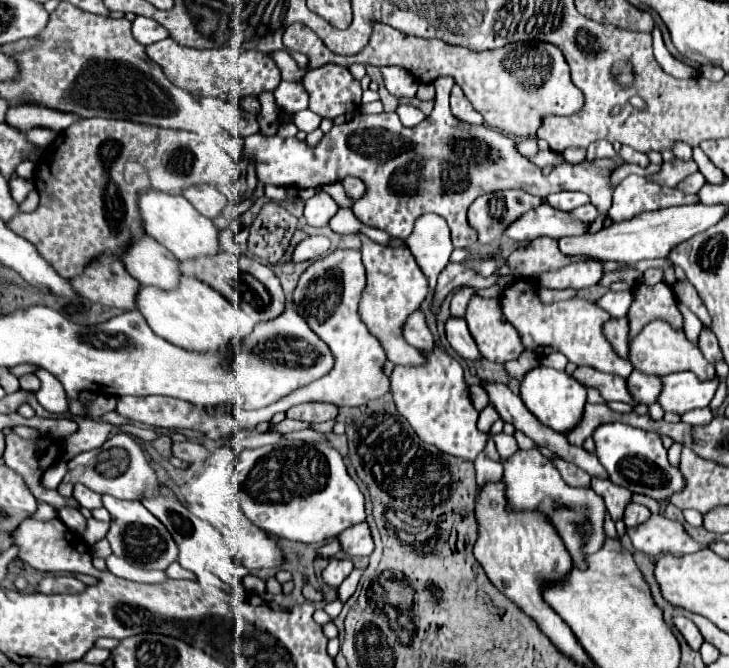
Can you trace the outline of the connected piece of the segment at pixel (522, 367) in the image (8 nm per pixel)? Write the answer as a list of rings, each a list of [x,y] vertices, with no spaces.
[[[525,351],[525,353],[523,353],[521,357],[517,357],[515,361],[509,361],[509,363],[505,365],[505,369],[507,369],[507,373],[509,373],[511,377],[523,379],[523,375],[525,375],[527,371],[531,371],[535,365],[539,365],[537,355],[535,355],[533,351]]]

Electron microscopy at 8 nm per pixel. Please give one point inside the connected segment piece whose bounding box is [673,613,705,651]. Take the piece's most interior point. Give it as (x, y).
(686, 627)

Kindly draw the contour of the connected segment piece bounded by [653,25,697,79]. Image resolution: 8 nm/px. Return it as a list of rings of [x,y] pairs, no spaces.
[[[655,25],[655,29],[653,29],[653,49],[655,49],[655,59],[657,59],[657,63],[661,65],[661,69],[663,69],[665,73],[669,73],[669,75],[673,75],[673,77],[677,77],[677,79],[691,79],[691,77],[697,75],[697,69],[693,69],[693,67],[685,65],[683,61],[675,59],[675,57],[667,51],[667,47],[665,47],[665,43],[663,43],[663,37],[661,37],[661,31],[659,31],[657,25]]]

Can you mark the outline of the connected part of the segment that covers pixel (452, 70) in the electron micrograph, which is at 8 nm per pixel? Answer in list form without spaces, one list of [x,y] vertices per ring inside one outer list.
[[[293,23],[287,27],[283,43],[287,49],[299,51],[309,57],[305,73],[327,63],[335,63],[341,67],[363,63],[375,67],[397,65],[409,71],[419,83],[433,83],[437,77],[453,77],[471,105],[483,115],[485,123],[513,137],[535,137],[543,115],[573,115],[581,111],[581,105],[585,103],[581,91],[569,79],[569,65],[561,49],[545,41],[537,41],[537,45],[531,41],[521,41],[505,45],[501,49],[475,53],[439,39],[409,37],[389,25],[377,23],[373,27],[369,45],[361,53],[353,57],[341,57],[329,53],[329,49],[321,43],[319,37],[315,37],[309,27],[305,27],[303,23]]]

